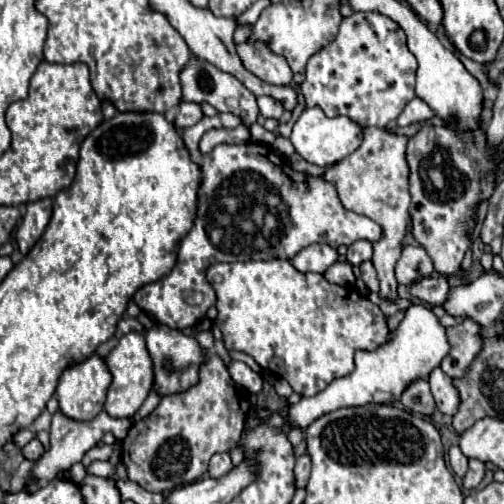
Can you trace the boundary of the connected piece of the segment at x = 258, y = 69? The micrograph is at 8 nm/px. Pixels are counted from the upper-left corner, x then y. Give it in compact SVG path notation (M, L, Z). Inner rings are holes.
M250 40L238 44L238 56L242 58L248 72L258 76L260 80L274 84L274 86L290 86L292 84L292 68L288 66L286 58L272 52L270 46L262 40L256 40L250 46Z

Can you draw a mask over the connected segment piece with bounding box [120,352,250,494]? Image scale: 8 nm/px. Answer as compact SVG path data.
M206 352L198 384L180 394L166 394L150 416L132 424L128 436L122 440L120 456L128 478L144 490L160 494L198 480L208 470L212 454L228 452L240 442L248 410L248 394L244 392L244 400L240 400L224 360L218 354Z

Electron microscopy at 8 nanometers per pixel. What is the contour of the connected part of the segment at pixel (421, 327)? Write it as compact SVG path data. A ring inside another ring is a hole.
M414 302L404 310L404 318L398 322L392 338L380 344L376 350L358 350L356 352L356 370L344 378L332 380L316 396L302 396L300 402L288 404L288 428L308 428L322 414L348 408L348 406L366 406L366 404L396 404L404 390L424 378L428 380L430 372L442 364L450 352L450 342L446 328L432 312L428 304Z

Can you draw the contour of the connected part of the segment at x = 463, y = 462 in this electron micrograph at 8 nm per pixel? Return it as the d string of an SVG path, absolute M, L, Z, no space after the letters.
M458 446L450 448L450 466L452 466L454 474L460 478L464 478L464 474L468 472L468 458L460 452Z

